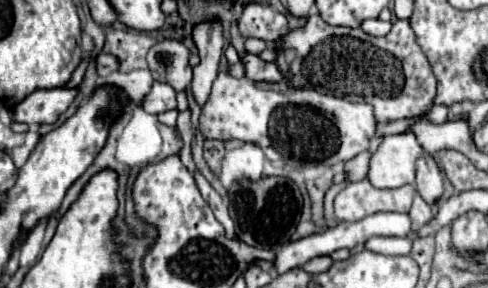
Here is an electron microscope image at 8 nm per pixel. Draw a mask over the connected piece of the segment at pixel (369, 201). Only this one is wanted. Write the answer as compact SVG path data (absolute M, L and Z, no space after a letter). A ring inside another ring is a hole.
M366 178L348 184L334 198L334 214L338 220L362 220L374 212L408 212L416 188L406 184L396 190L378 190Z

